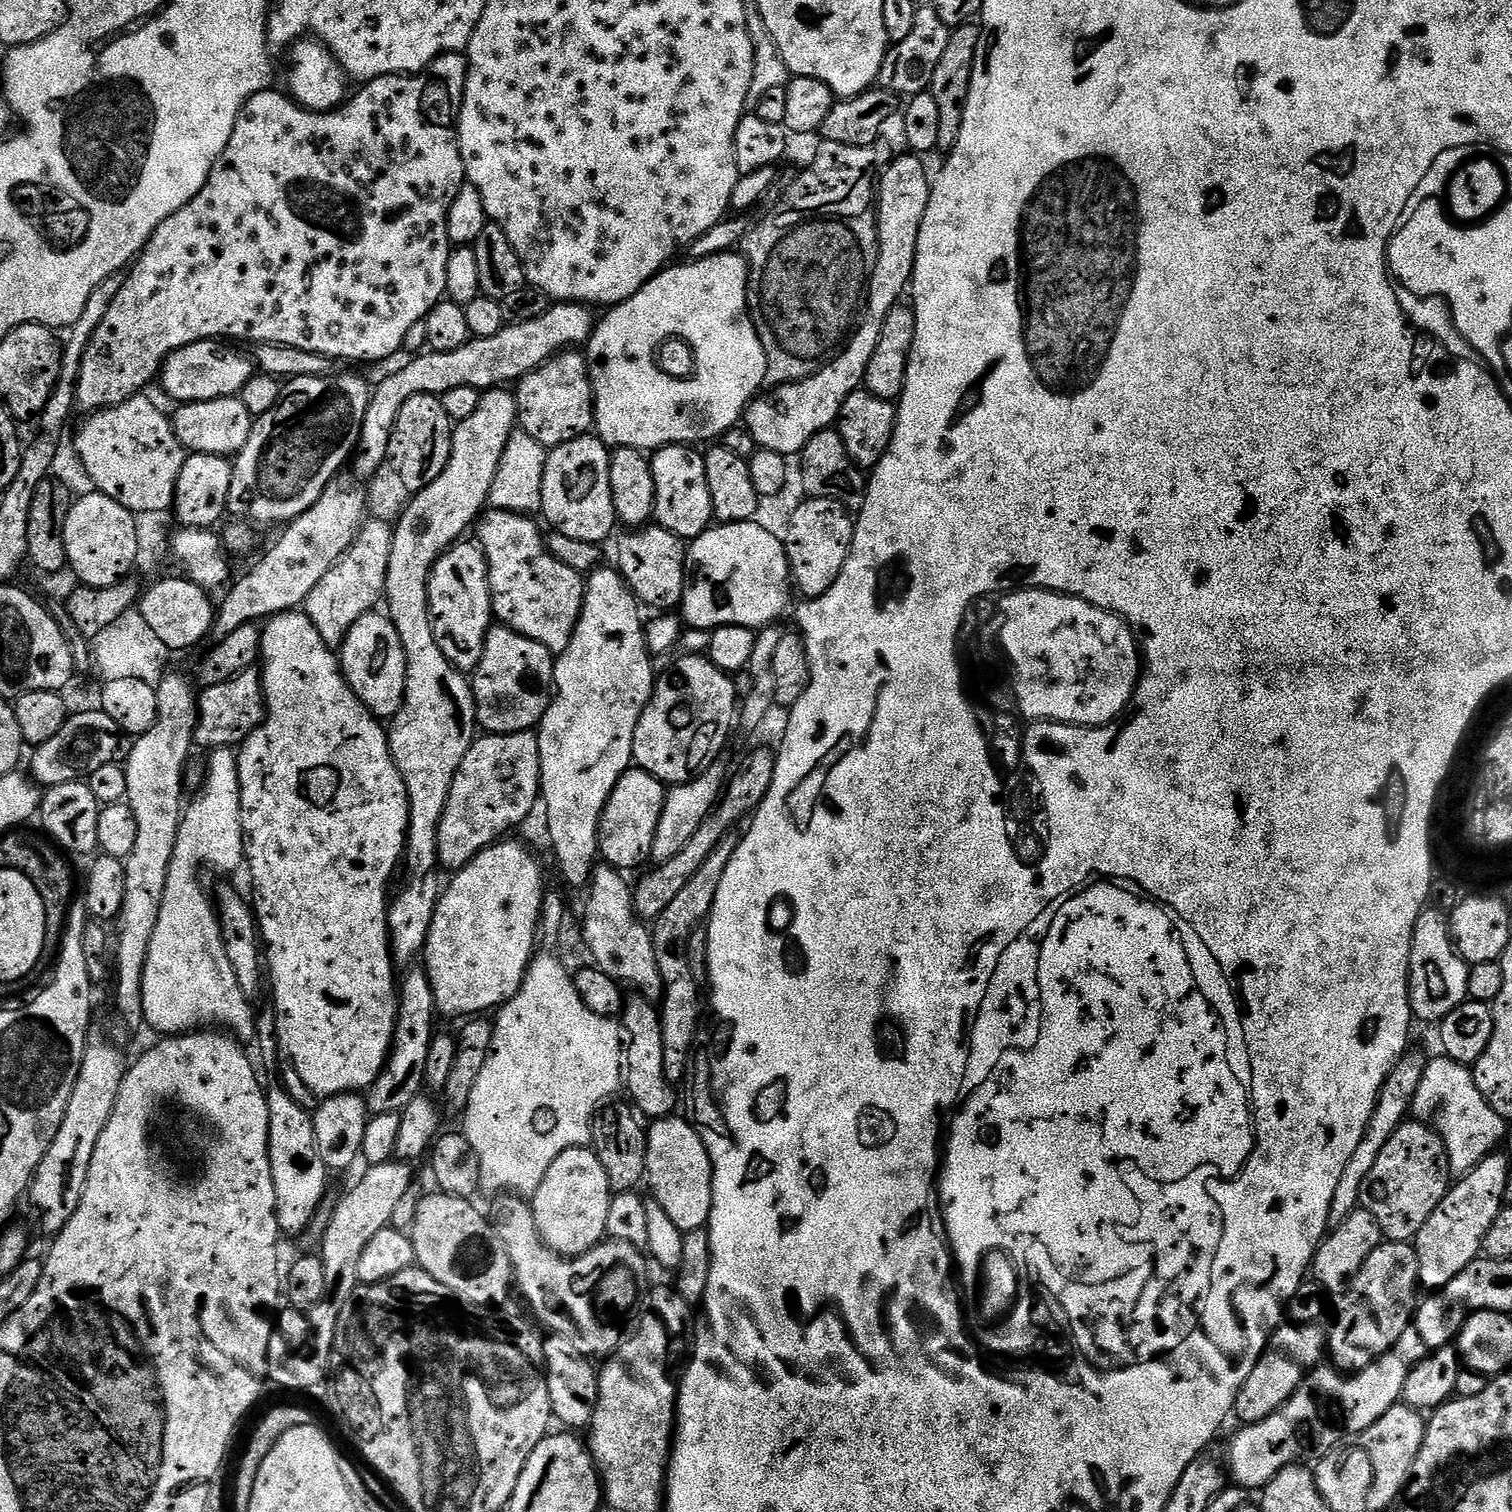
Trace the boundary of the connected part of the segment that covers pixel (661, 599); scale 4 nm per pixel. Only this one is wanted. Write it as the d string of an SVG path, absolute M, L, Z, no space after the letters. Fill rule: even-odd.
M641 526L625 533L616 544L614 564L633 596L645 609L679 609L684 599L686 565L689 563L685 541L659 526Z

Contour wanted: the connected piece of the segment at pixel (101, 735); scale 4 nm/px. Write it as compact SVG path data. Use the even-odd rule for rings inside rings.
M99 710L90 713L74 713L69 715L68 721L62 726L62 730L58 730L58 734L54 734L54 738L49 738L46 742L37 744L31 749L32 772L30 771L30 776L44 790L54 786L62 786L66 782L74 782L75 780L84 782L87 781L90 774L94 774L94 770L98 770L101 766L124 764L131 749L132 740L118 726L118 722L114 722L114 718L110 718L110 714Z

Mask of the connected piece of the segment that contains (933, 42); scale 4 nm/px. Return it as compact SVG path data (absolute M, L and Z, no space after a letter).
M917 7L910 35L903 42L892 44L880 61L879 87L897 98L911 98L929 91L932 87L934 69L938 67L942 54L946 54L946 46L951 37L950 29L946 26L946 22L942 22L942 18L938 18L935 8Z

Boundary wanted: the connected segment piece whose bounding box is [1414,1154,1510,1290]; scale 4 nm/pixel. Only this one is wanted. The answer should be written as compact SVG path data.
M1487 1155L1466 1175L1459 1177L1449 1187L1442 1202L1438 1202L1438 1210L1426 1218L1426 1226L1418 1230L1414 1247L1418 1254L1420 1283L1425 1289L1446 1287L1481 1255L1480 1240L1486 1238L1486 1230L1490 1230L1494 1218L1498 1218L1505 1205L1504 1195L1510 1177L1507 1158L1498 1155Z

